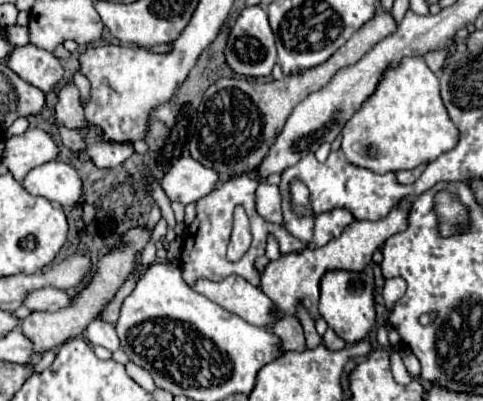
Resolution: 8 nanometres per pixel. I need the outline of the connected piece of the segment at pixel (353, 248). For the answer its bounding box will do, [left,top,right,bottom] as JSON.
[260,198,410,352]

